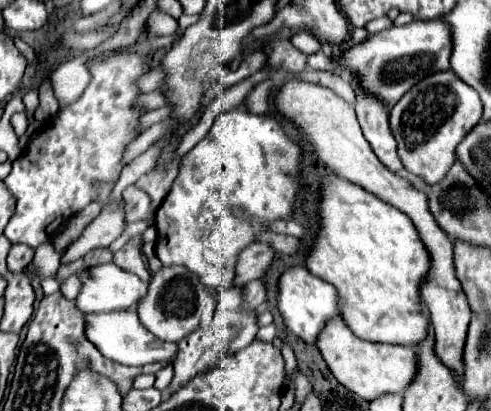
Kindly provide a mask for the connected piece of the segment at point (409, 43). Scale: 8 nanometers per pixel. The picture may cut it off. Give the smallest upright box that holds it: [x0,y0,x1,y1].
[308,18,452,104]

